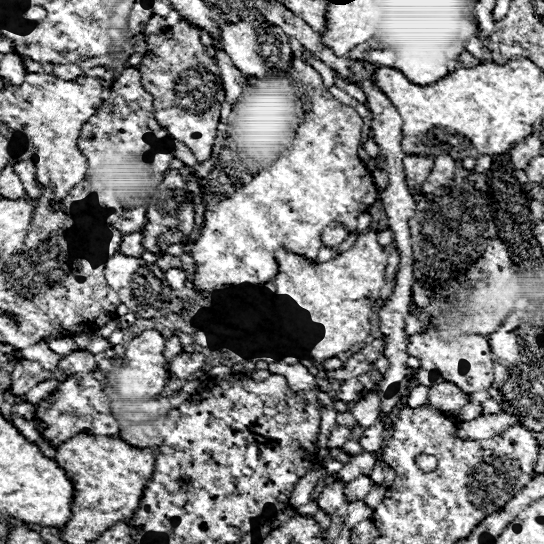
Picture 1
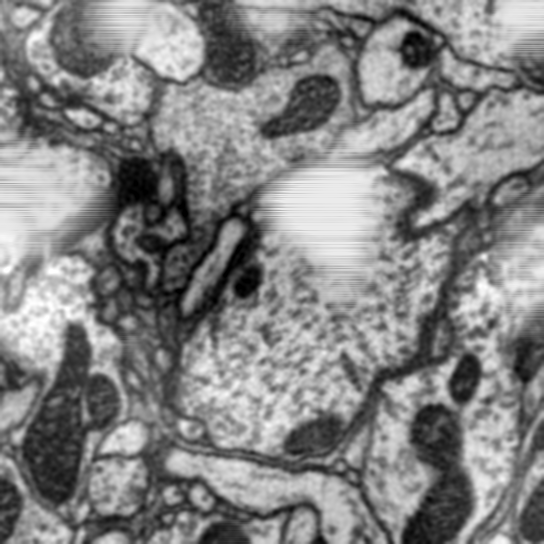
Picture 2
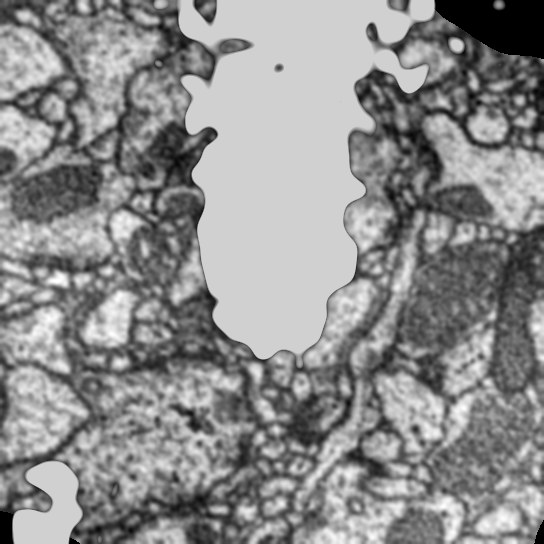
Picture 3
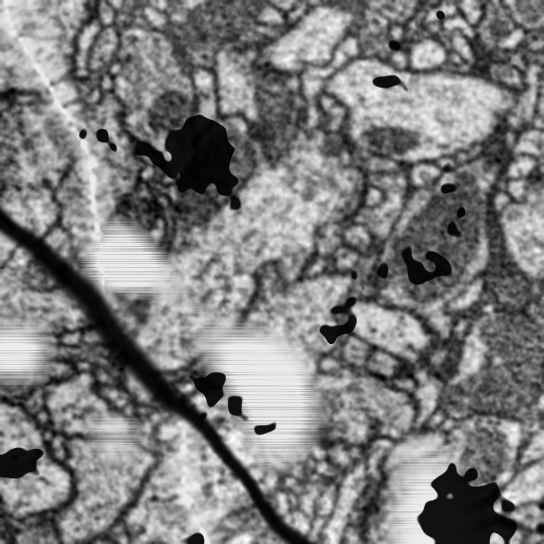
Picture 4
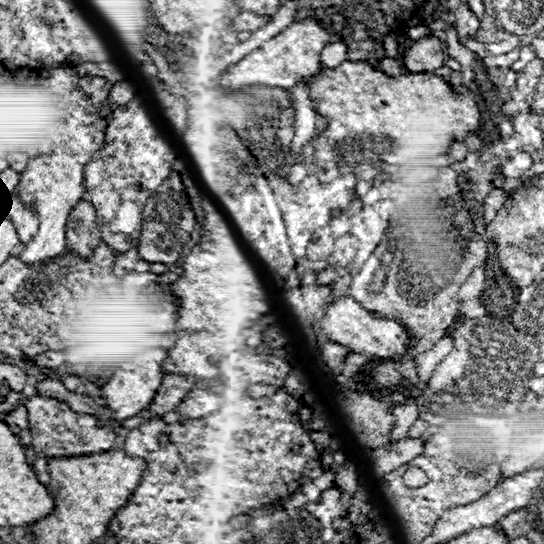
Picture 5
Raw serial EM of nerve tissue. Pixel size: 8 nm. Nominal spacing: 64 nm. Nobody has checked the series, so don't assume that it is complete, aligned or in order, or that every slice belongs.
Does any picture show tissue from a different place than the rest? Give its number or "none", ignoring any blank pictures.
2

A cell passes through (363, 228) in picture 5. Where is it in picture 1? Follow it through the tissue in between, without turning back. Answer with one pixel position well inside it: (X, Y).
(417, 169)

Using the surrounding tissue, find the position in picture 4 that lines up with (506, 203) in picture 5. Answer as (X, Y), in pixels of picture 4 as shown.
(506, 205)

